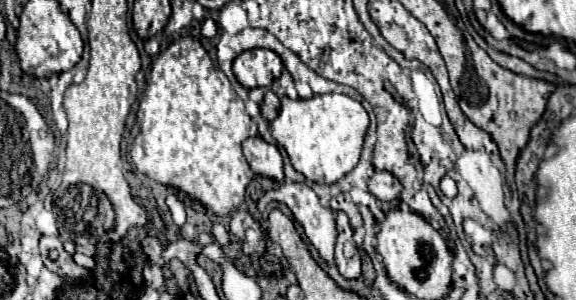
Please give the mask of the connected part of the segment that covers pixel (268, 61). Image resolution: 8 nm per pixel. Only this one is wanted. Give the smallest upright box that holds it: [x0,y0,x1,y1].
[233,49,283,89]

